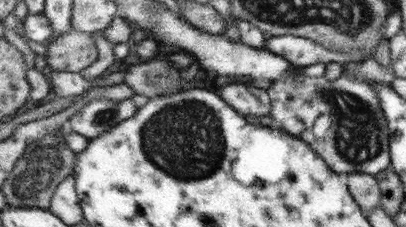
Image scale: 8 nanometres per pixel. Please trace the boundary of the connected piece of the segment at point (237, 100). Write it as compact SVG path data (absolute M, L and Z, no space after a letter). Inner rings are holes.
M230 84L218 92L234 109L244 114L262 116L270 114L273 110L269 93L264 88L256 88L249 84Z

